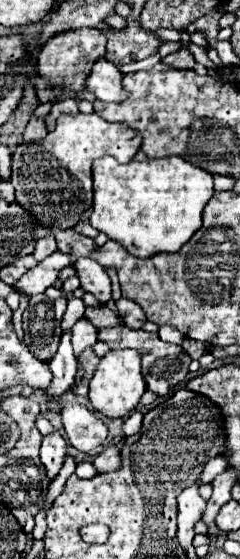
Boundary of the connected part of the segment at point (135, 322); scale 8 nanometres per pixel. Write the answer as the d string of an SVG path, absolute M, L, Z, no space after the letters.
M119 298L117 300L117 310L119 310L119 316L121 316L121 320L123 320L125 326L129 326L133 330L139 330L143 326L145 312L135 302L131 302L127 298Z

